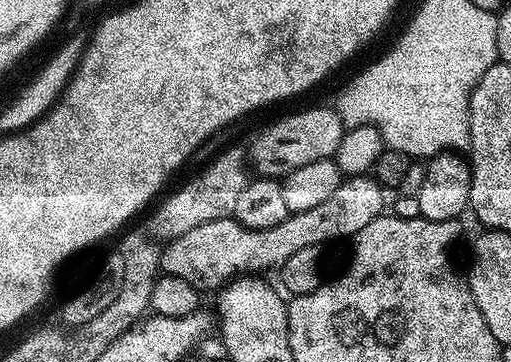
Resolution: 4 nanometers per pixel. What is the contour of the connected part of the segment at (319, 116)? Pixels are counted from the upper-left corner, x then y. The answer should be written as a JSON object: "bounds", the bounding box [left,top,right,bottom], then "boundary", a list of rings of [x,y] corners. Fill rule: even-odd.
{"bounds":[255,107,344,173],"boundary":[[[307,107],[296,115],[287,115],[271,123],[255,139],[255,163],[263,173],[286,173],[309,161],[334,159],[343,140],[344,125],[338,110],[331,107]]]}

